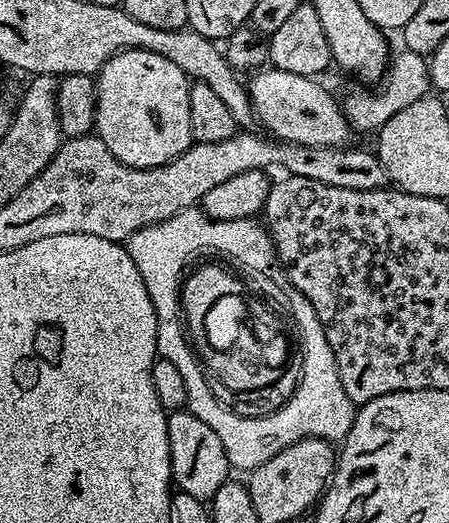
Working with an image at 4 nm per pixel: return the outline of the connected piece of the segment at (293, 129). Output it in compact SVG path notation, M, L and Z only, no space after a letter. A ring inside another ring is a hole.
M271 67L261 68L253 77L256 78L252 85L250 81L247 86L248 94L252 97L252 106L259 124L265 125L273 138L284 143L310 147L344 147L349 144L348 136L353 136L354 130L344 115L341 102L335 101L331 91L319 85L319 80Z

